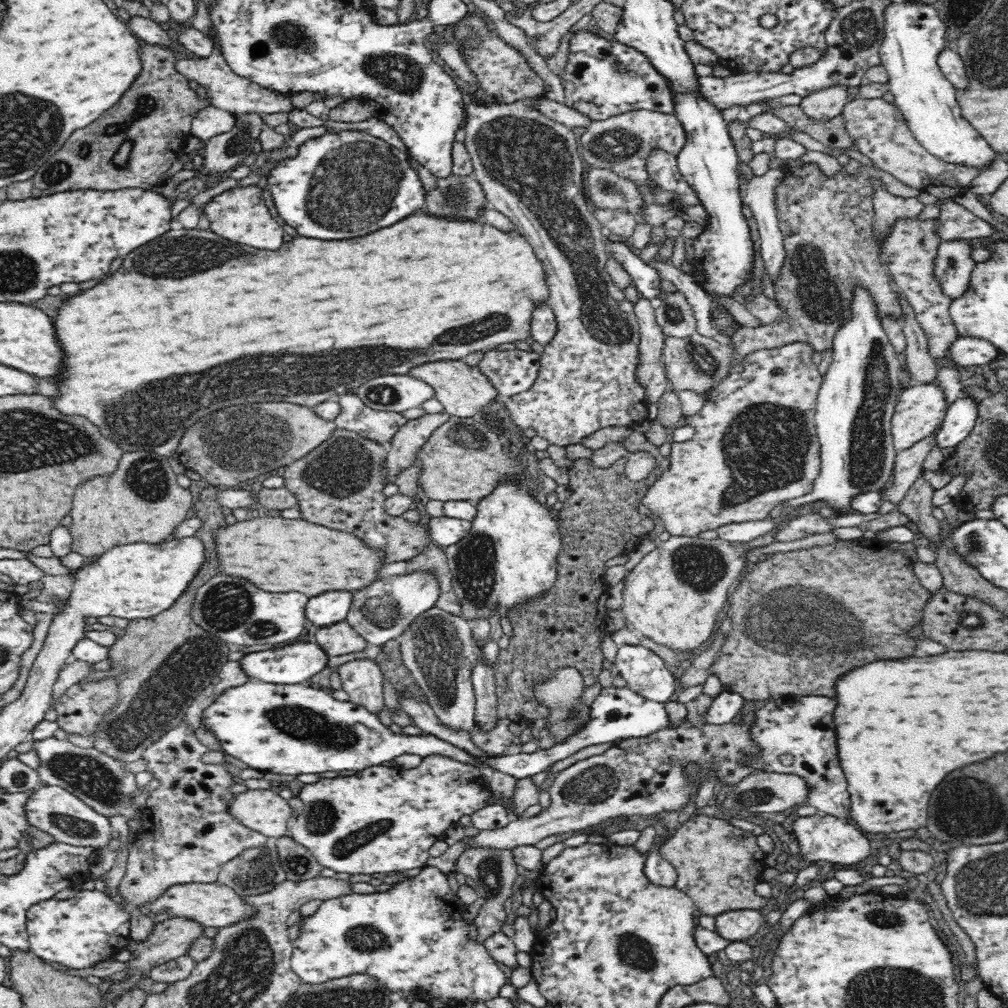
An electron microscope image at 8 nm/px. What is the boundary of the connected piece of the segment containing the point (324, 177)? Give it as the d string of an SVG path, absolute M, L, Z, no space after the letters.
M343 130L343 131L330 131L322 136L310 138L303 144L298 146L298 153L295 156L285 156L279 163L266 175L266 183L264 188L270 192L272 202L276 207L278 216L290 226L296 228L300 236L306 238L318 238L318 240L348 240L348 238L358 238L358 236L366 236L374 230L392 226L394 222L411 216L416 210L423 208L423 198L425 197L424 185L420 182L420 178L416 175L416 171L411 167L406 155L399 150L391 147L382 138L377 138L366 131L362 130Z

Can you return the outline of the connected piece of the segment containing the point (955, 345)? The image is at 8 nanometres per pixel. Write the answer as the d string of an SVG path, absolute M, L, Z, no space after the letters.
M959 338L950 344L946 350L946 359L950 365L956 366L958 370L965 373L970 372L982 365L988 365L991 360L1000 357L1000 353L992 344L984 340L970 338Z

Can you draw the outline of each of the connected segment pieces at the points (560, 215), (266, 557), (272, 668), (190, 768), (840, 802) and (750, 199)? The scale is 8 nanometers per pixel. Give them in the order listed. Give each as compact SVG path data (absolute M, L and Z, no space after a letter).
M542 95L524 97L512 104L482 106L471 103L465 109L463 144L472 162L472 175L480 181L491 208L510 218L518 232L528 240L536 258L544 264L548 284L548 303L556 319L556 332L540 351L540 370L536 382L526 391L502 400L514 424L523 429L531 426L538 436L560 446L576 444L599 428L624 425L632 428L646 419L644 389L635 381L640 344L639 322L635 303L608 276L608 232L593 216L582 185L582 157L577 133L557 123L536 107Z
M249 516L248 519L242 521L234 521L230 519L229 522L236 522L236 524L230 524L230 526L222 526L222 528L216 528L216 532L212 533L212 538L214 538L214 544L216 544L216 562L218 562L218 570L224 574L224 576L234 576L234 578L242 578L242 580L248 580L250 584L254 584L256 588L264 590L264 592L301 592L306 594L308 597L318 596L322 592L331 590L352 590L356 592L362 587L368 586L372 581L375 581L374 571L380 568L384 562L379 562L379 552L375 548L370 548L366 546L357 536L351 533L346 533L342 531L332 530L331 528L326 528L318 524L312 524L306 522L302 519L284 519L282 517L252 517Z
M299 642L294 645L283 644L274 649L243 654L239 660L244 674L254 681L269 684L299 684L308 683L308 679L318 674L325 667L327 654L317 643Z
M182 723L144 752L143 758L149 763L146 771L155 773L153 785L156 785L156 790L147 798L146 805L142 808L140 831L127 850L126 872L120 882L120 893L124 899L127 898L126 904L131 902L139 907L143 906L146 901L156 898L173 884L217 882L220 869L229 860L248 848L268 845L266 837L240 825L227 811L227 802L234 796L226 789L232 784L233 768L226 762L216 766L202 764L200 758L207 751L196 740L195 734L190 734Z
M786 695L777 696L768 700L766 706L762 706L760 710L757 710L755 715L752 716L752 726L748 728L748 735L751 738L751 743L756 747L756 755L744 756L744 765L746 767L755 768L755 770L760 772L776 772L778 774L792 774L794 776L799 776L806 783L806 788L808 789L807 797L805 798L805 804L816 808L820 814L826 814L831 816L836 816L843 819L846 822L853 822L853 817L848 816L848 810L850 809L850 795L847 791L847 782L840 767L840 762L837 756L838 749L836 749L836 734L832 732L832 708L834 708L834 700L832 698L826 698L826 696L796 696L796 695Z
M738 162L739 173L737 174L738 192L742 205L747 206L752 211L752 215L758 225L758 234L762 240L760 244L760 256L764 262L766 271L770 274L772 281L778 278L778 270L784 258L784 242L777 218L776 191L783 181L781 168L769 169L761 176L753 175L745 168L745 164Z

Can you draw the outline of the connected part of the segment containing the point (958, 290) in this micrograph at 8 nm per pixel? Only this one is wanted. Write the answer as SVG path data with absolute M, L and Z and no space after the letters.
M968 241L944 242L933 260L932 277L941 293L950 300L962 298L968 291L976 262L970 259Z

